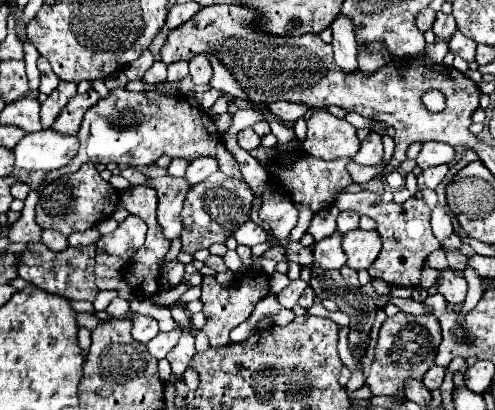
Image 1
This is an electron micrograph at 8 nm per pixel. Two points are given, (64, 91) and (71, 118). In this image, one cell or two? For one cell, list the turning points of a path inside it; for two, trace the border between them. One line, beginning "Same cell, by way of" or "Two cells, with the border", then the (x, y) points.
Two cells, with the border (52, 129), (53, 122), (60, 115), (61, 110), (63, 110), (75, 94), (78, 94)

